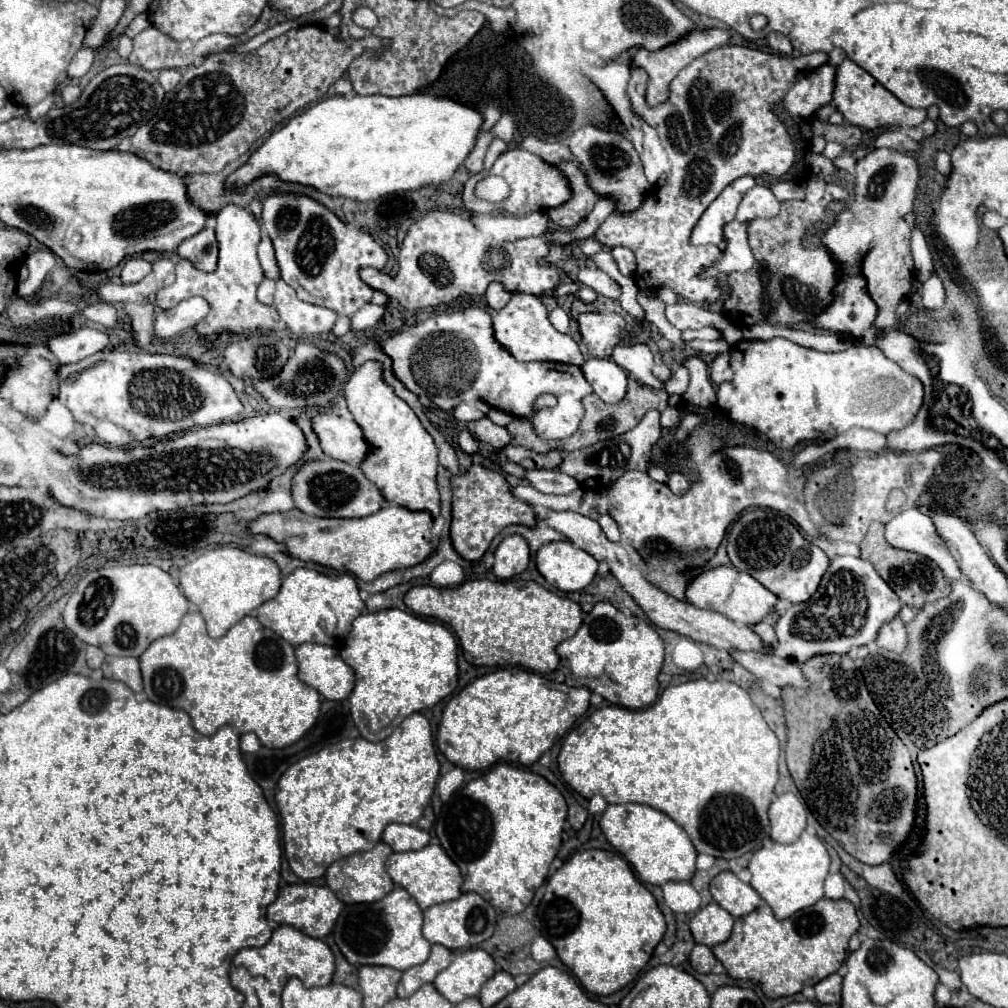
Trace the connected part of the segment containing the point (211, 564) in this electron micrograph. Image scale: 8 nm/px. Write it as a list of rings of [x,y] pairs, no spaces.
[[[217,546],[181,568],[179,586],[203,614],[209,636],[219,638],[243,616],[253,614],[263,602],[277,596],[281,588],[281,570],[267,556],[257,556],[237,546]]]

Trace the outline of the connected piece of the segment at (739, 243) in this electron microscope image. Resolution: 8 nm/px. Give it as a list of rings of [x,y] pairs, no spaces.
[[[735,222],[725,226],[725,240],[729,242],[727,248],[723,250],[723,258],[715,262],[709,270],[705,270],[701,276],[717,276],[721,272],[747,272],[753,268],[755,258],[747,242],[747,228],[735,228]]]

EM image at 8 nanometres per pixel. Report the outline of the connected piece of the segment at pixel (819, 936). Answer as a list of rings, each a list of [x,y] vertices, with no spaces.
[[[821,898],[815,906],[787,920],[777,920],[773,910],[763,904],[751,914],[737,918],[729,940],[713,946],[713,954],[731,978],[751,980],[761,986],[767,998],[781,998],[801,992],[803,986],[815,986],[837,972],[847,958],[847,942],[857,930],[859,918],[855,906],[843,898]]]

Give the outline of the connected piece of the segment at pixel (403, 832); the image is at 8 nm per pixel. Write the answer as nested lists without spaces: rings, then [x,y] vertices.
[[[389,824],[383,832],[383,842],[389,844],[395,852],[421,850],[429,844],[429,832],[413,826],[413,824]]]

